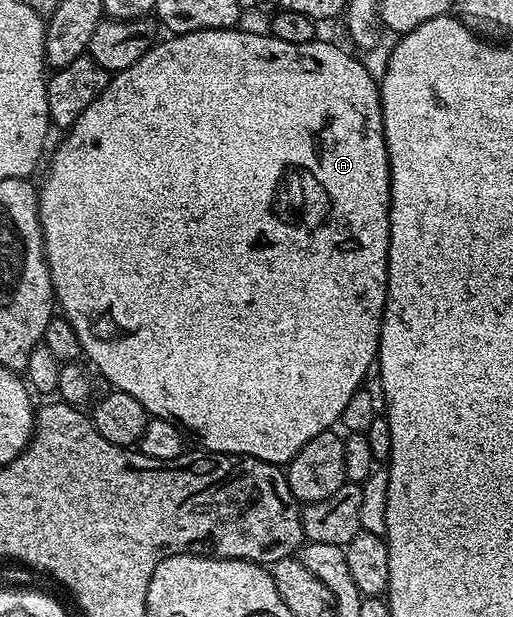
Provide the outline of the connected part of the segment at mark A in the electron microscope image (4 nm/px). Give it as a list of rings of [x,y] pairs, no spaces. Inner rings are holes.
[[[240,27],[216,28],[215,30],[195,30],[170,35],[170,40],[158,39],[131,66],[116,73],[110,79],[107,90],[83,110],[73,127],[64,133],[65,141],[53,152],[49,173],[39,184],[37,215],[41,217],[41,233],[45,243],[45,261],[51,274],[53,295],[60,315],[79,334],[79,344],[84,359],[110,385],[110,389],[129,394],[145,407],[150,417],[171,422],[182,432],[193,436],[202,444],[202,449],[210,452],[227,452],[235,456],[254,456],[278,466],[288,465],[311,438],[330,431],[340,421],[343,406],[351,394],[365,382],[367,368],[377,359],[377,347],[381,337],[381,319],[385,313],[387,282],[389,281],[389,155],[383,134],[383,110],[381,109],[381,90],[378,81],[364,66],[360,59],[348,56],[341,48],[328,44],[322,38],[315,38],[306,44],[283,42],[272,34],[261,32],[241,32]]]

